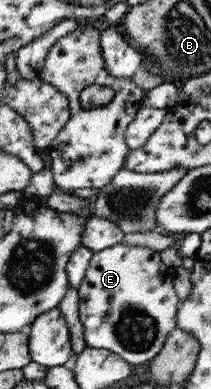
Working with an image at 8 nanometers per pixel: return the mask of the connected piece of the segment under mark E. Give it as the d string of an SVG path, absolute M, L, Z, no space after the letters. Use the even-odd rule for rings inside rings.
M118 243L95 252L77 289L87 346L119 354L131 365L149 363L176 328L178 293L172 282L172 268L162 264L160 251Z

